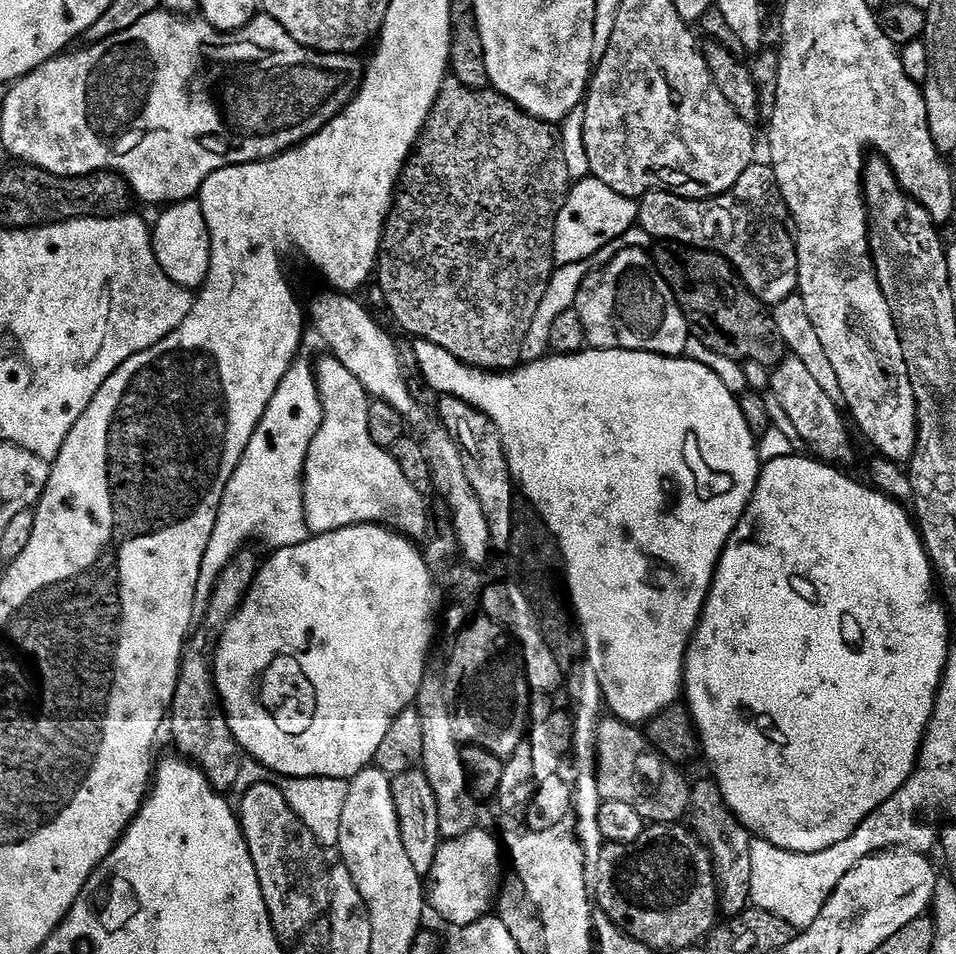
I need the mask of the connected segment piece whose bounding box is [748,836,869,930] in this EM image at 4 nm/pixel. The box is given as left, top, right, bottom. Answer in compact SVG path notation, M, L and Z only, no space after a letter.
M850 836L814 854L786 852L765 840L753 839L750 846L748 899L757 909L768 912L776 920L790 924L797 930L807 929L818 919L817 913L828 897L836 892L841 878L867 856L868 849Z

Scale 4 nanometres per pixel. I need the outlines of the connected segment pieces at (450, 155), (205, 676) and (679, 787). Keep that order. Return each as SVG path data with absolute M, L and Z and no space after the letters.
M452 78L445 83L436 99L424 130L420 133L412 154L400 175L400 183L396 189L392 215L384 226L384 243L380 249L378 261L378 280L380 276L380 292L388 303L388 312L396 319L396 324L404 332L409 332L416 340L434 342L442 350L454 354L456 360L481 370L511 370L521 363L524 340L528 337L530 322L534 322L534 314L538 314L538 306L546 294L548 284L552 280L554 261L552 258L552 239L554 226L560 213L560 205L568 196L570 179L568 180L568 160L564 157L564 148L555 136L553 125L535 120L511 100L501 96L495 90L475 90L462 86Z
M204 628L201 632L193 631L189 635L184 645L184 655L180 658L180 673L178 674L178 682L174 690L174 698L172 699L172 707L166 713L166 732L172 735L172 740L176 743L176 748L183 759L193 763L203 772L208 783L212 785L215 791L224 794L227 788L232 788L239 778L240 772L236 767L240 764L240 756L242 757L242 749L236 740L230 734L228 723L224 719L223 713L218 709L217 699L214 697L214 660L210 655L210 649L214 644L214 632L208 628Z
M615 718L601 719L596 730L596 781L604 800L634 806L645 821L653 820L656 826L683 821L690 784L676 768L679 767L675 763L666 763L639 727Z

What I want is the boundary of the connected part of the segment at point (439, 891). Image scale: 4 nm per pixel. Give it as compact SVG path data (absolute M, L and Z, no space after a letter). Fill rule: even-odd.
M479 826L473 827L466 834L453 840L444 840L436 849L436 857L432 869L426 873L426 900L432 908L451 926L463 926L489 915L488 907L493 907L502 883L500 872L500 844L488 832L483 832Z

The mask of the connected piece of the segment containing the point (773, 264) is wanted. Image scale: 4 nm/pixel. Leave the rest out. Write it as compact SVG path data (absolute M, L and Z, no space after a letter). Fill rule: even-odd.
M754 162L729 192L712 200L687 200L669 192L647 192L638 200L638 224L644 227L646 235L653 236L653 241L686 244L690 248L702 248L724 257L736 269L744 287L750 289L765 306L780 304L800 287L796 242L786 219L784 199L780 196L771 163Z

